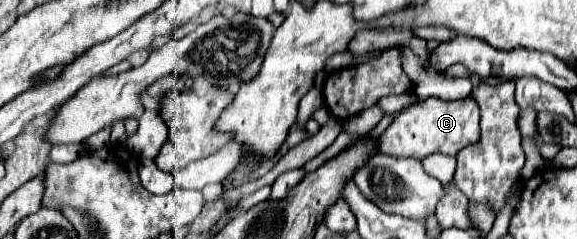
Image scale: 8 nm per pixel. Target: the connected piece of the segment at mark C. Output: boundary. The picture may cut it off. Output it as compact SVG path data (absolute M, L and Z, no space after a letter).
M439 97L421 99L417 105L405 109L379 137L377 145L381 153L393 157L413 157L423 159L429 153L457 155L457 151L479 137L479 107L473 97L443 101Z

